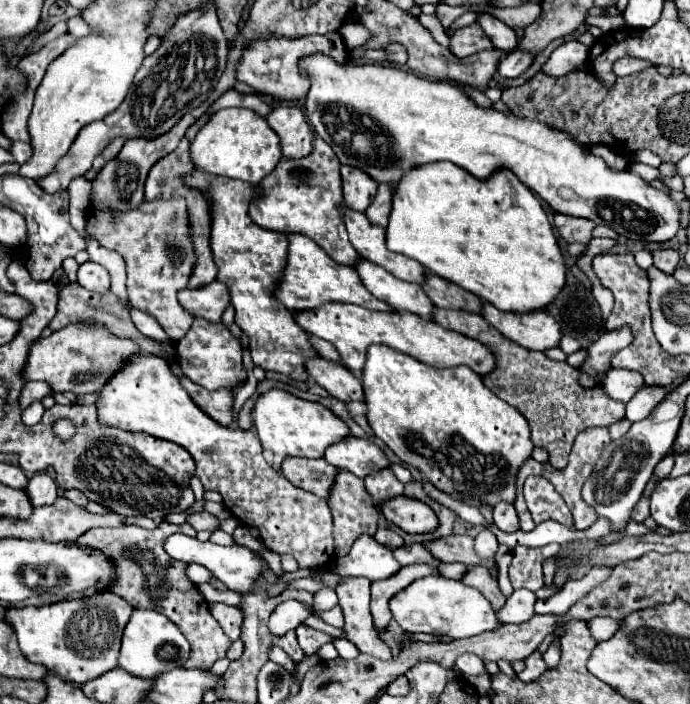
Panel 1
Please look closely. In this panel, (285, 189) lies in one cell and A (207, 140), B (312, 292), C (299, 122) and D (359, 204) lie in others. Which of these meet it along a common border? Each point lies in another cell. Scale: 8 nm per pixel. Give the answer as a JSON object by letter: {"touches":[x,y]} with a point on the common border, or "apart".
{"A":{"touches":[271,172]},"B":{"touches":[322,248]},"C":{"touches":[303,156]},"D":{"touches":[341,185]}}

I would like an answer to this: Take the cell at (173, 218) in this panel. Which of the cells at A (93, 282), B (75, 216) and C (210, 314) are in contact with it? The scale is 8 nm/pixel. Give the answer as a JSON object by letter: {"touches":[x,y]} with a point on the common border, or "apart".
{"A":"apart","B":{"touches":[85,221]},"C":{"touches":[182,305]}}

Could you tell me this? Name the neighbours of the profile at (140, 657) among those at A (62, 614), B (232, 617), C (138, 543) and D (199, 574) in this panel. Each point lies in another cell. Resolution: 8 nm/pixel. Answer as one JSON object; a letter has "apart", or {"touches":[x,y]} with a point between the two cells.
{"A":{"touches":[121,636]},"B":"apart","C":{"touches":[174,624]},"D":"apart"}

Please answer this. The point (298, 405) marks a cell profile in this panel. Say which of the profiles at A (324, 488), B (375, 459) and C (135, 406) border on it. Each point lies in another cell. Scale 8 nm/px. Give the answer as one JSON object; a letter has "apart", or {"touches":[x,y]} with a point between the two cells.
{"A":{"touches":[299,457]},"B":{"touches":[335,444]},"C":{"touches":[258,438]}}

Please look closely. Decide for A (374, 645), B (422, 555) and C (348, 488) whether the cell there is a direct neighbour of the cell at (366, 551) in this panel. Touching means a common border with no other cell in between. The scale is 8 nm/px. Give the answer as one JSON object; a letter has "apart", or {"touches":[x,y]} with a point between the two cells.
{"A":{"touches":[357,576]},"B":{"touches":[396,558]},"C":{"touches":[352,545]}}

